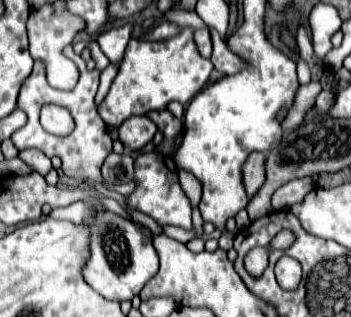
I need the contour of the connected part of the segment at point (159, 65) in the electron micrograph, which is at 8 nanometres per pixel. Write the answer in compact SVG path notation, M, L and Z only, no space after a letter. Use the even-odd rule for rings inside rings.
M183 28L177 36L161 42L129 42L111 90L99 106L99 114L109 126L117 128L129 116L163 110L173 100L185 106L207 84L211 72L213 64L199 54L193 28Z

